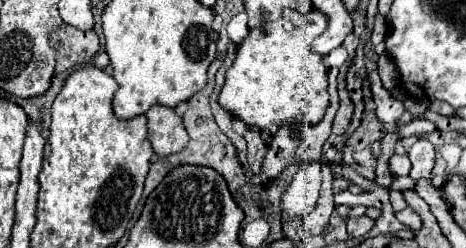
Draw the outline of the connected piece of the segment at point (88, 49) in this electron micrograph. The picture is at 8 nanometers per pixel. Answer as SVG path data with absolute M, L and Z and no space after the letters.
M65 26L65 30L61 30L55 38L61 44L55 74L71 70L77 64L89 62L91 56L95 56L95 52L99 50L99 38L93 30L83 32L73 26Z

